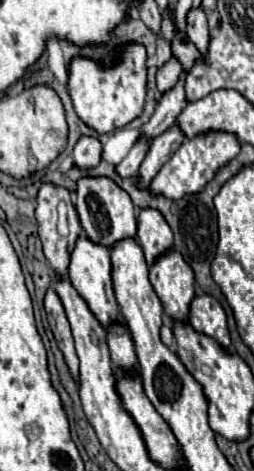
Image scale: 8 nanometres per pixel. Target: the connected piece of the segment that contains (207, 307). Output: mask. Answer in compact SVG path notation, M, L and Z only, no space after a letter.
M209 295L195 297L191 303L189 321L197 333L213 337L223 349L229 349L231 339L229 339L229 331L227 331L225 311L215 297L209 297Z

